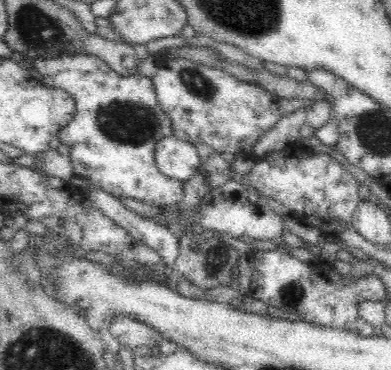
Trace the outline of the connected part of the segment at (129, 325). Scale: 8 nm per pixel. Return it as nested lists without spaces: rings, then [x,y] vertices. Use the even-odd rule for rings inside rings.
[[[119,313],[111,321],[109,327],[111,335],[129,349],[139,347],[139,345],[149,345],[159,347],[164,340],[163,334],[154,327],[137,321],[124,313]]]

